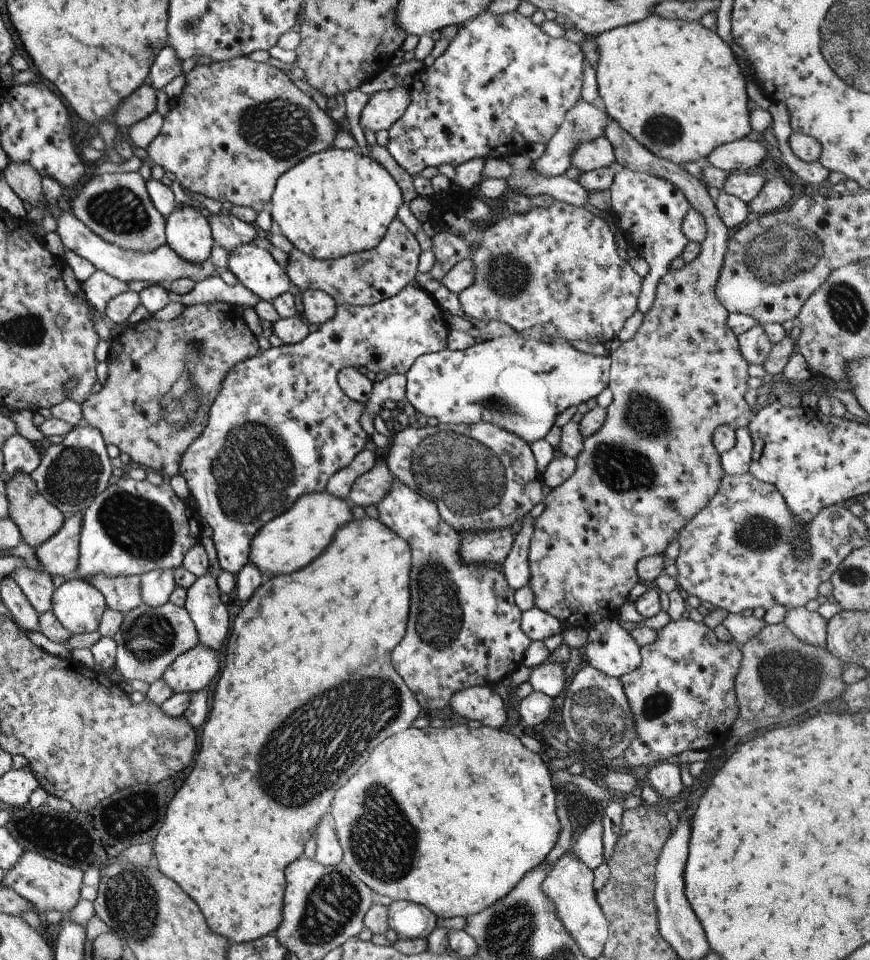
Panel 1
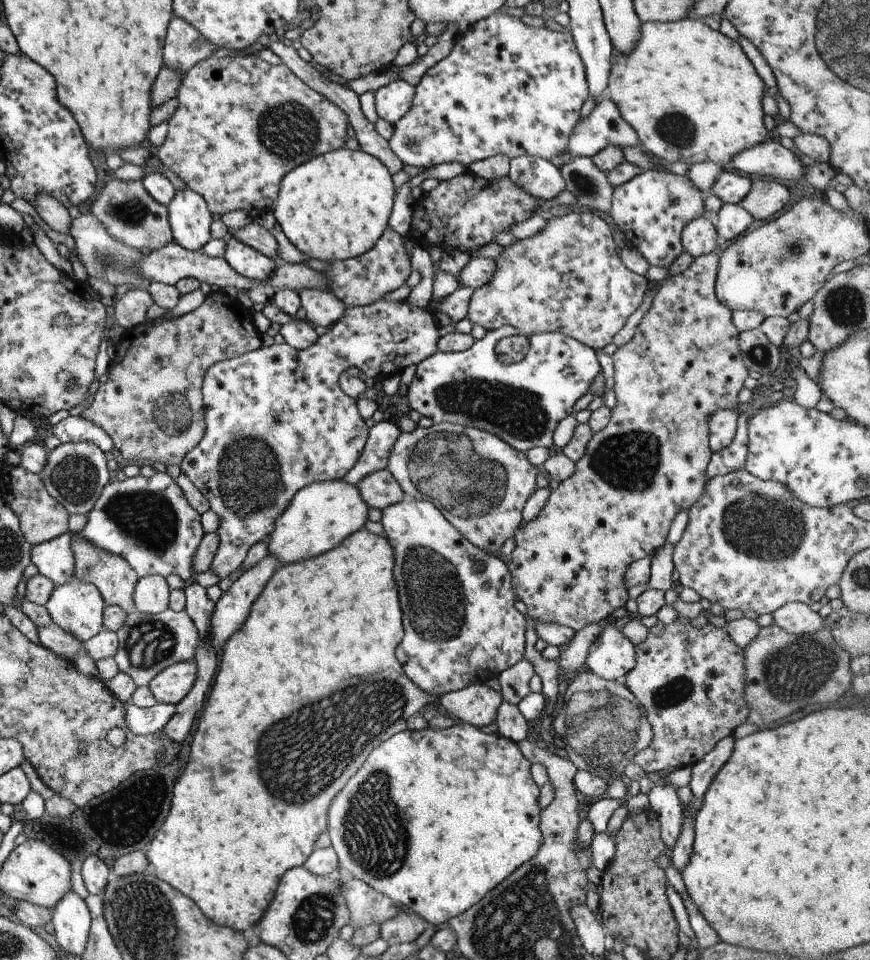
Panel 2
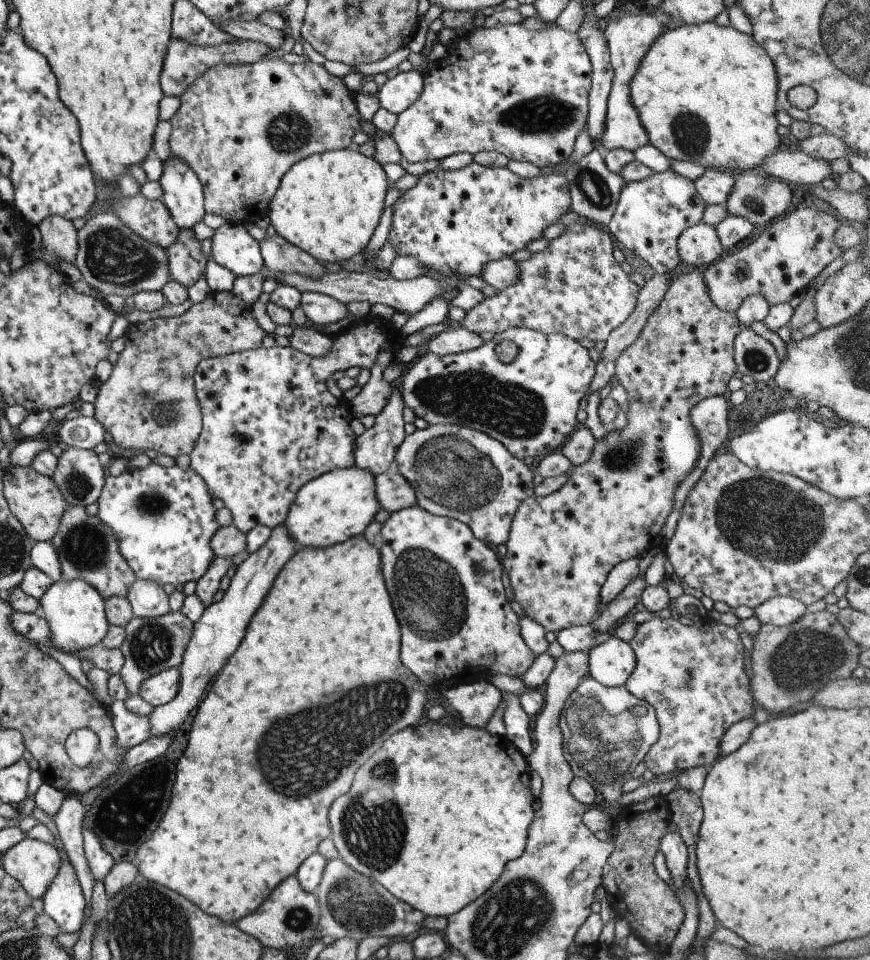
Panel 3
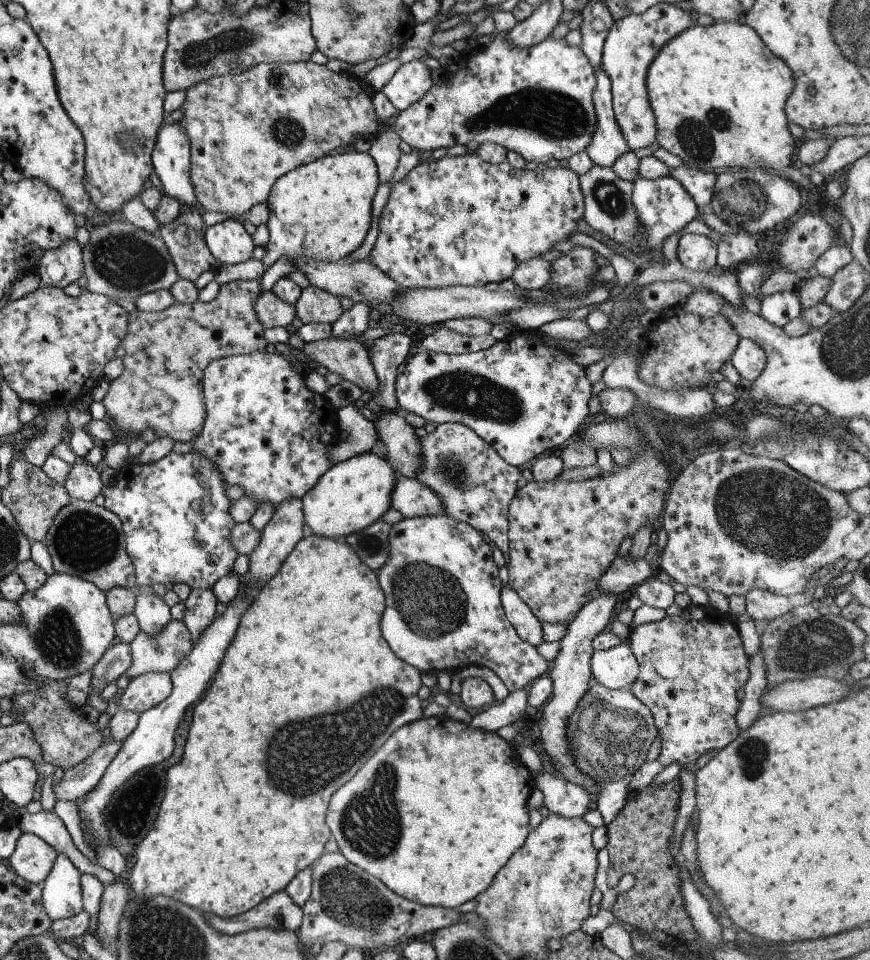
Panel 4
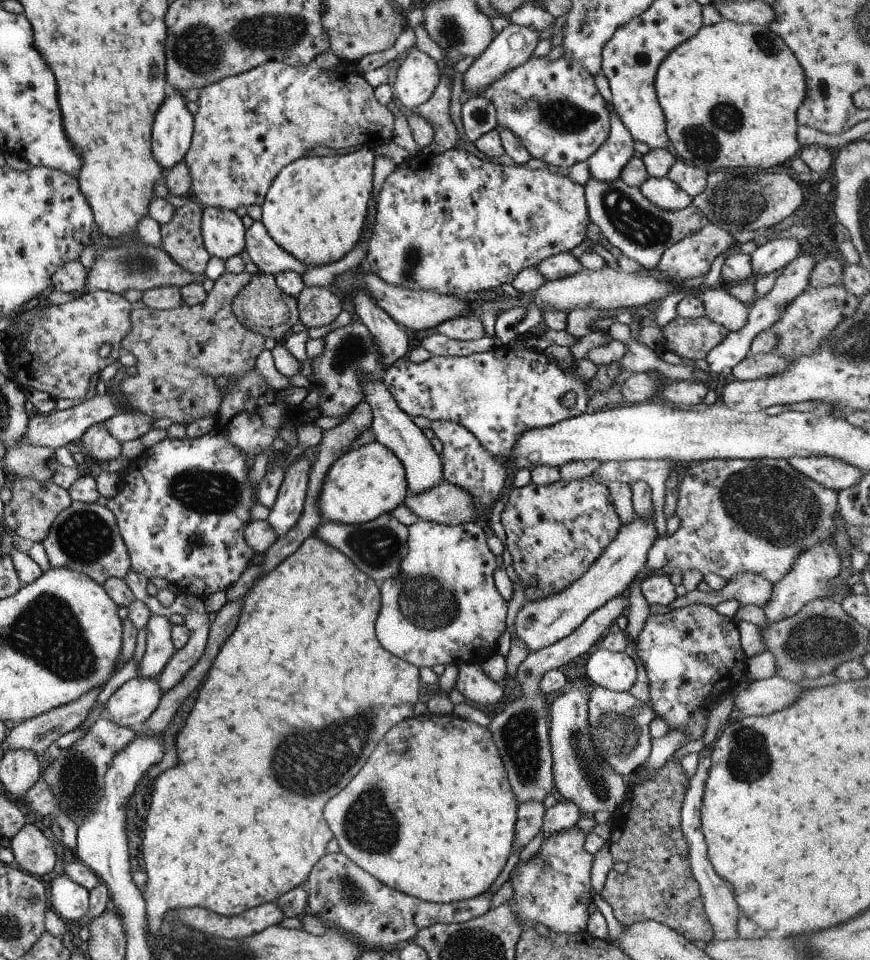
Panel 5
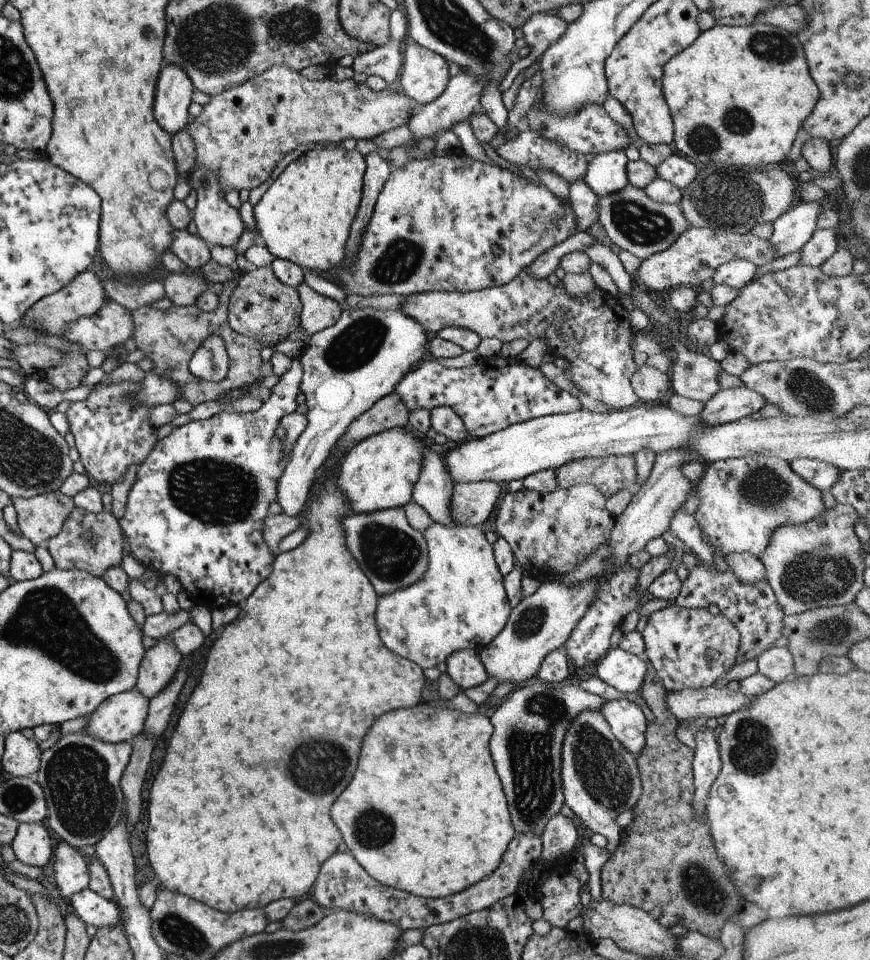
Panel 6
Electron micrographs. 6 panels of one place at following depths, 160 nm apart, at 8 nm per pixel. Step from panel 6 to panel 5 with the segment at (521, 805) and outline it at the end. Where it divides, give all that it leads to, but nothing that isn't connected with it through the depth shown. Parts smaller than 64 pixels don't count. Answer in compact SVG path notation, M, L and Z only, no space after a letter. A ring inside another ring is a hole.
M627 591L621 596L615 596L595 610L586 620L566 638L545 646L535 652L529 651L527 657L519 666L515 680L519 682L521 694L516 700L509 702L502 712L491 718L488 730L491 734L499 758L504 763L504 770L507 772L507 779L511 792L515 792L515 802L517 807L523 802L542 802L543 798L553 790L553 778L551 776L551 756L549 756L549 742L547 742L547 732L549 732L549 721L547 718L547 698L539 690L539 680L543 678L545 672L554 670L562 664L571 662L575 657L585 655L585 653L606 634L609 626L615 622L617 616L623 612L627 606Z

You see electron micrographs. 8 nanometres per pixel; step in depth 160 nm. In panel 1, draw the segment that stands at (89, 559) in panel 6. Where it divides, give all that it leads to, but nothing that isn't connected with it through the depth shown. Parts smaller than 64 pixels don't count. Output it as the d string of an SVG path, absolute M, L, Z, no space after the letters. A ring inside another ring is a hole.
M95 573L89 578L85 578L85 581L103 595L107 607L119 611L121 614L125 614L142 603L139 594L140 576L110 577Z

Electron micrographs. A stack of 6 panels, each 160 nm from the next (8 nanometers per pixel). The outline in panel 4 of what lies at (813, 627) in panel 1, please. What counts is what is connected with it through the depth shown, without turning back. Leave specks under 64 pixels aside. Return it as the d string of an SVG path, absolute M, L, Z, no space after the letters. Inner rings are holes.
M749 590L745 594L745 609L755 624L767 623L785 616L792 606L786 597L765 590Z

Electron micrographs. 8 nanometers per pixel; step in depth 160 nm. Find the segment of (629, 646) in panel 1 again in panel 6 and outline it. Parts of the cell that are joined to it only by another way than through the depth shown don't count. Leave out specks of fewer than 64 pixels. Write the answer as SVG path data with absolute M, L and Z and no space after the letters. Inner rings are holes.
M619 647L610 648L607 654L596 662L595 676L621 694L637 693L644 682L647 667L645 658L625 652Z

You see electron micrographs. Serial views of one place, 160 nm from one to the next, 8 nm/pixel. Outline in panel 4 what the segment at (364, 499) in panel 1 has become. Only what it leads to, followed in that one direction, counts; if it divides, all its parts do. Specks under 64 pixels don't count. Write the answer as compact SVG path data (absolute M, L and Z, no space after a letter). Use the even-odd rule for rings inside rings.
M399 476L395 478L391 496L390 507L399 512L404 518L428 515L445 515L441 500L423 484L415 479Z

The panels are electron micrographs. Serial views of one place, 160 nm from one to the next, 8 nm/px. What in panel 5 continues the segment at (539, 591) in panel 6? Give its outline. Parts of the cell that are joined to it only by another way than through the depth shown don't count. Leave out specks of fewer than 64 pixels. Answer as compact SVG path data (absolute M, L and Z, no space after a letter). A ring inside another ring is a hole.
M634 516L629 524L620 526L615 538L607 544L601 556L589 566L579 580L575 580L573 584L557 594L545 596L541 600L525 602L515 614L513 636L532 652L551 646L569 636L583 623L583 620L587 619L587 616L603 604L607 604L611 598L621 596L628 590L631 582L646 565L647 552L657 537L652 518L639 520L639 516Z

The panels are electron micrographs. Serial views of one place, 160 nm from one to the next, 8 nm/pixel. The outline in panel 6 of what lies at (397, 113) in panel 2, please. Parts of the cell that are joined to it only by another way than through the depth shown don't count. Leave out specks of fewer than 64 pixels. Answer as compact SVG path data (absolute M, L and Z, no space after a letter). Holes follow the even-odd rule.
M408 40L408 46L403 50L399 86L402 93L423 106L436 100L445 90L448 82L447 62L435 52L426 50L415 42Z

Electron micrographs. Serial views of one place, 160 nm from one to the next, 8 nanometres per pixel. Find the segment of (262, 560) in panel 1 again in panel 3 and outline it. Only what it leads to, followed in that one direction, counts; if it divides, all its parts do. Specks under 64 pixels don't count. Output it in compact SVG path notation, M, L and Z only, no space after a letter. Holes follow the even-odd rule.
M353 465L330 470L306 482L289 505L283 525L296 542L296 548L325 548L361 536L379 508L374 493L374 475Z

